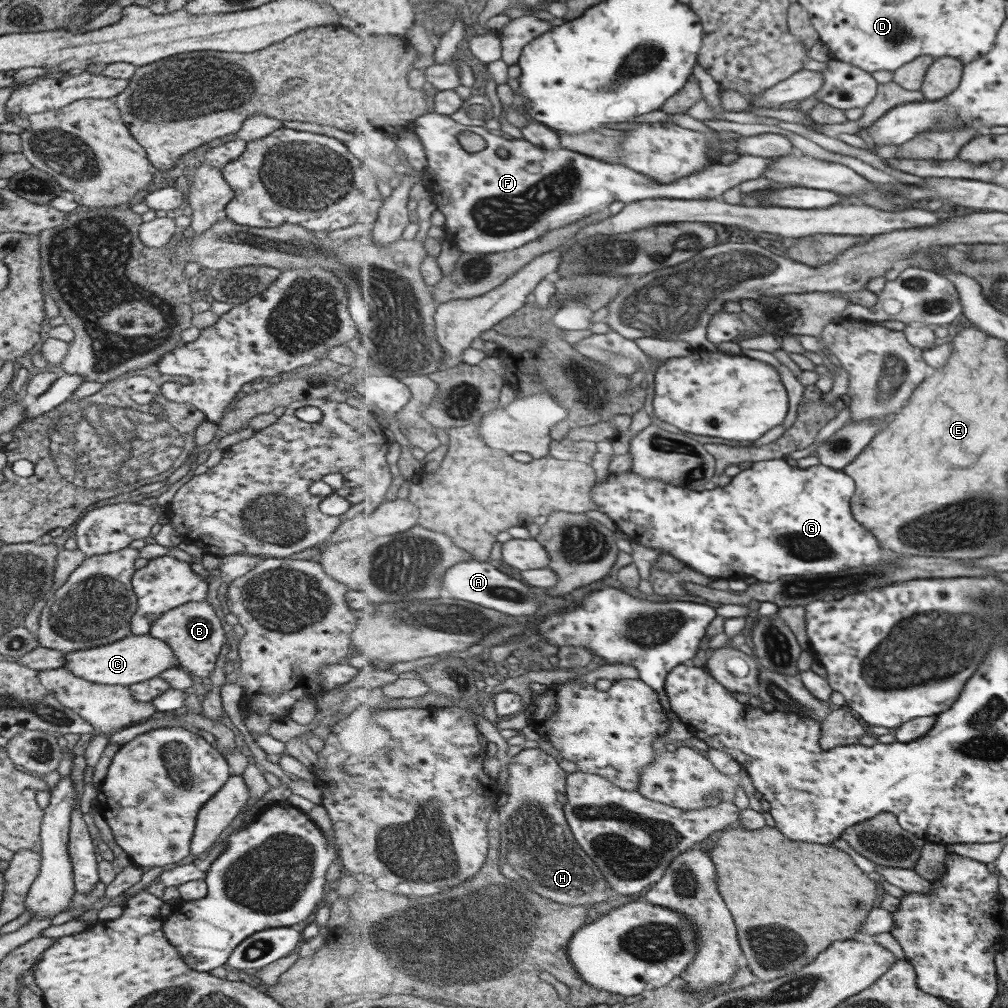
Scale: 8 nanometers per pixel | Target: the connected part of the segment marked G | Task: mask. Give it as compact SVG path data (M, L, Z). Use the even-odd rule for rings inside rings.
M778 459L778 460L764 460L762 462L756 463L756 466L751 467L752 470L748 469L746 472L742 472L740 476L736 476L734 478L734 482L730 484L730 486L726 486L726 488L716 488L716 490L706 490L706 492L698 491L696 490L690 490L690 488L682 488L681 486L672 484L671 482L666 482L665 480L660 479L651 479L646 478L645 476L642 476L641 474L638 474L634 471L628 471L623 473L612 473L610 472L610 475L606 479L605 482L600 482L596 486L596 491L594 491L593 497L594 500L597 501L597 505L599 506L599 510L603 513L606 513L613 521L616 522L616 525L618 528L620 528L624 533L626 533L630 539L634 540L635 543L641 544L645 547L650 547L653 549L656 549L661 552L671 552L676 558L679 558L680 560L683 560L687 565L694 567L696 570L700 571L701 573L704 573L707 576L712 576L713 578L720 578L720 579L727 579L728 581L732 579L744 579L744 576L754 576L756 579L760 581L766 581L766 582L774 582L776 580L780 580L782 576L804 576L806 574L828 574L828 573L839 573L843 570L846 570L847 568L858 568L858 567L872 567L876 566L876 564L894 564L896 559L899 559L900 557L904 557L904 555L900 556L890 556L890 552L888 550L884 550L882 546L880 546L880 540L870 532L870 530L866 530L860 522L858 522L857 518L854 518L854 514L852 514L852 508L853 508L853 498L855 497L854 494L856 494L856 482L857 480L853 476L848 476L849 473L844 471L839 471L838 469L832 468L830 465L825 465L820 463L819 465L814 465L810 467L809 469L802 469L798 466L790 466L786 460Z

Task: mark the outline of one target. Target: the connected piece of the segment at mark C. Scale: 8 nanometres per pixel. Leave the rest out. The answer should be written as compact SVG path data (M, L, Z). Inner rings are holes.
M148 635L126 637L106 646L88 648L78 652L65 654L64 669L88 682L102 685L119 685L130 687L138 682L145 682L159 677L168 668L179 668L174 651L165 641Z

